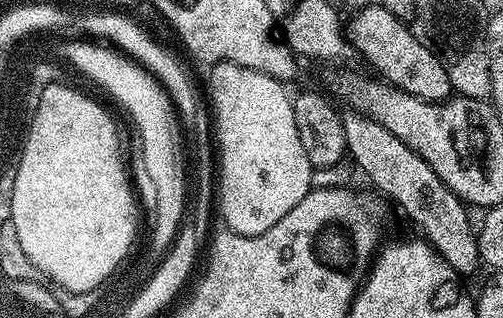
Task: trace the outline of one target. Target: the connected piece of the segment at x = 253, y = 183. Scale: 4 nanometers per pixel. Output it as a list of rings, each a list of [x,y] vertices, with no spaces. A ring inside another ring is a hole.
[[[227,61],[217,62],[211,69],[214,70],[210,73],[208,105],[212,110],[212,129],[216,134],[216,157],[219,162],[222,160],[222,166],[219,164],[216,169],[216,209],[218,213],[222,212],[222,217],[226,220],[225,228],[229,232],[239,233],[245,237],[255,237],[268,231],[268,227],[280,223],[280,219],[284,219],[284,215],[288,215],[288,211],[292,211],[292,207],[296,207],[296,203],[300,203],[300,199],[304,199],[304,195],[310,192],[309,175],[312,167],[308,163],[308,157],[304,155],[304,147],[300,147],[300,135],[296,131],[294,118],[294,103],[291,94],[286,94],[287,86],[283,82],[264,75],[260,71],[252,71],[248,67],[240,67]]]

